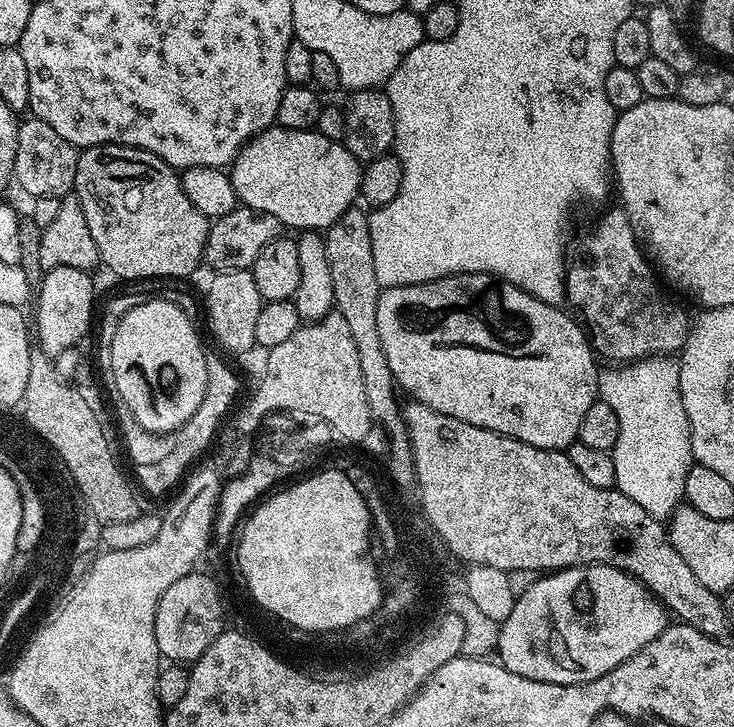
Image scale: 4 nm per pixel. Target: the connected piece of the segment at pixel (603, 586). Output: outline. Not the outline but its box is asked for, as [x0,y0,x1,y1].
[499,564,670,684]

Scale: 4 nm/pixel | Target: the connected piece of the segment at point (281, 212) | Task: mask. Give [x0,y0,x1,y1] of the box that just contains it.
[230,126,361,230]

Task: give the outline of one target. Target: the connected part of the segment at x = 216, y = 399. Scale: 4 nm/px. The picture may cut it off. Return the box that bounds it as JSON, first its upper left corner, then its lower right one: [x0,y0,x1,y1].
[138,359,240,498]

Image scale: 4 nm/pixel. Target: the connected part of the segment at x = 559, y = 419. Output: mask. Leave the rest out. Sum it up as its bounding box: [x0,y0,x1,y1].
[378,272,600,452]

